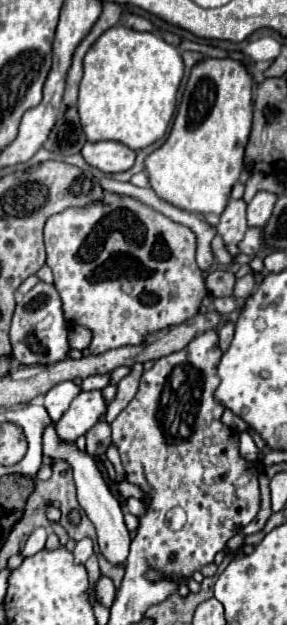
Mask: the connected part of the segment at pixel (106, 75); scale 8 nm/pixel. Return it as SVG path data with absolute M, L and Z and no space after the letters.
M127 27L107 29L83 57L77 111L87 141L97 141L85 143L81 151L85 161L103 173L131 169L135 151L153 145L165 135L175 111L181 77L183 59L177 47L153 33L141 33Z

